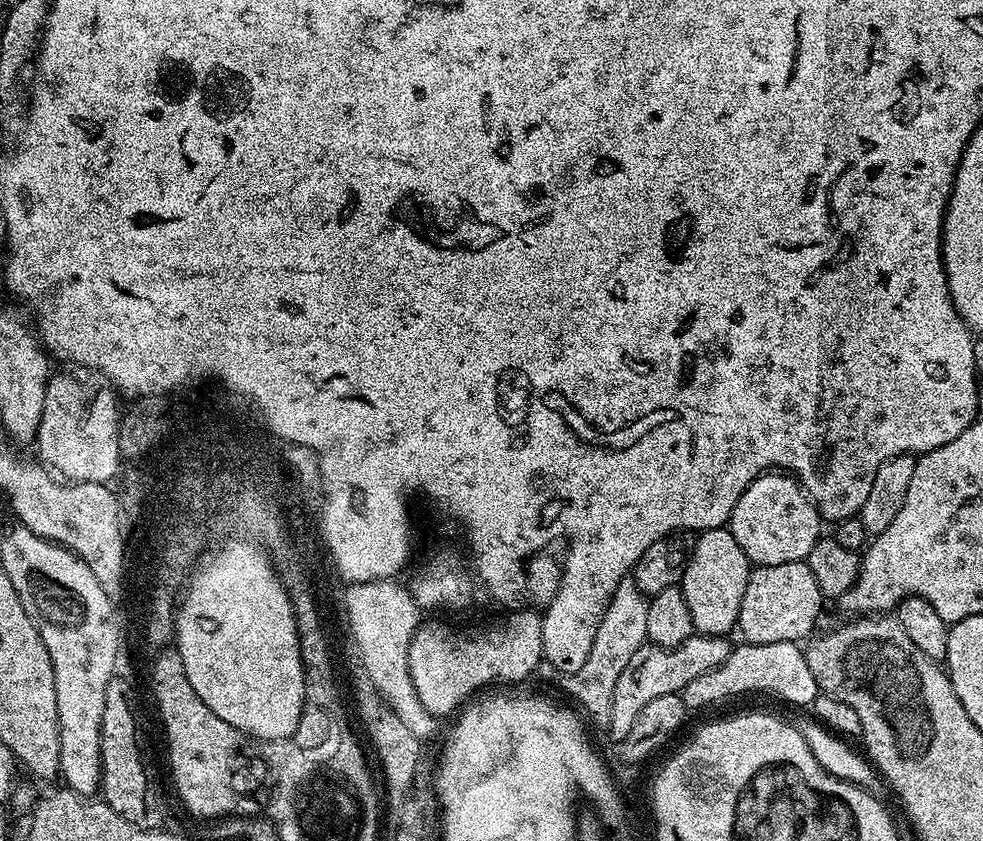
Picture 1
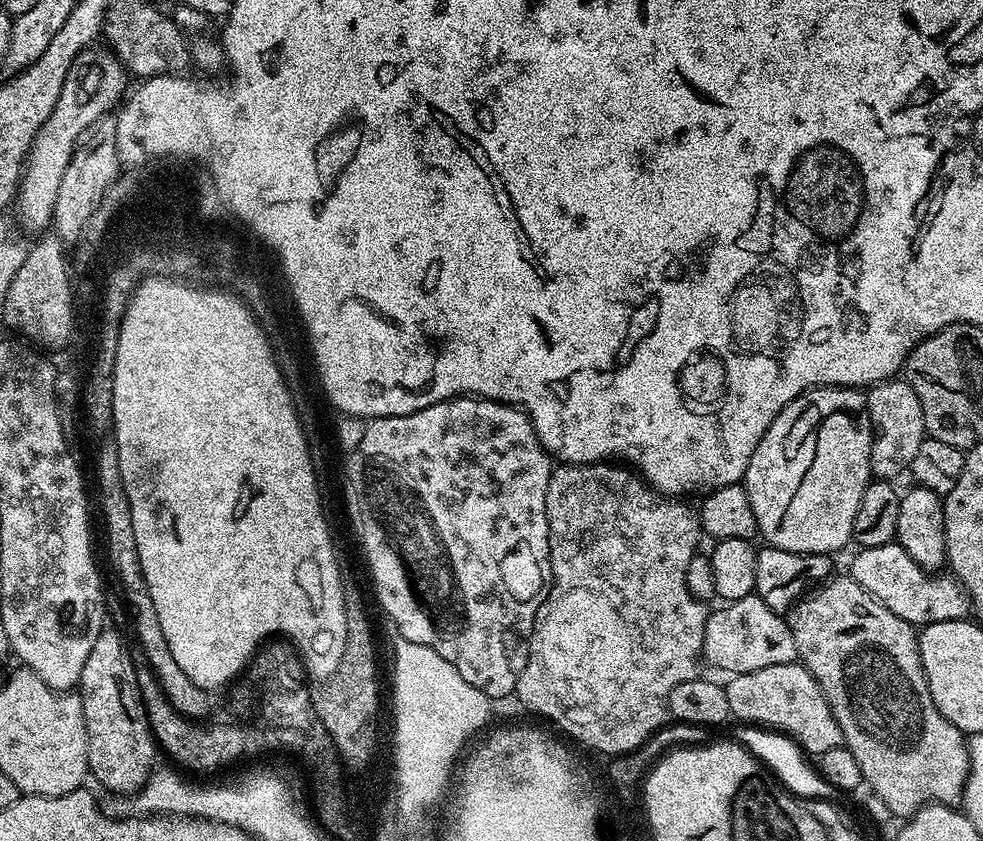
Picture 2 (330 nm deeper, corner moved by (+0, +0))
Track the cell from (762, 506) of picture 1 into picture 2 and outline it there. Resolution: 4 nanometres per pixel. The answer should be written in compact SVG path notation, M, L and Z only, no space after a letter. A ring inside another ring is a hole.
M809 388L794 402L787 404L770 422L762 442L746 466L742 481L746 498L754 509L759 539L767 547L801 552L804 556L836 554L836 551L852 540L854 514L858 514L858 502L873 479L870 452L872 426L868 419L867 398L858 388Z

